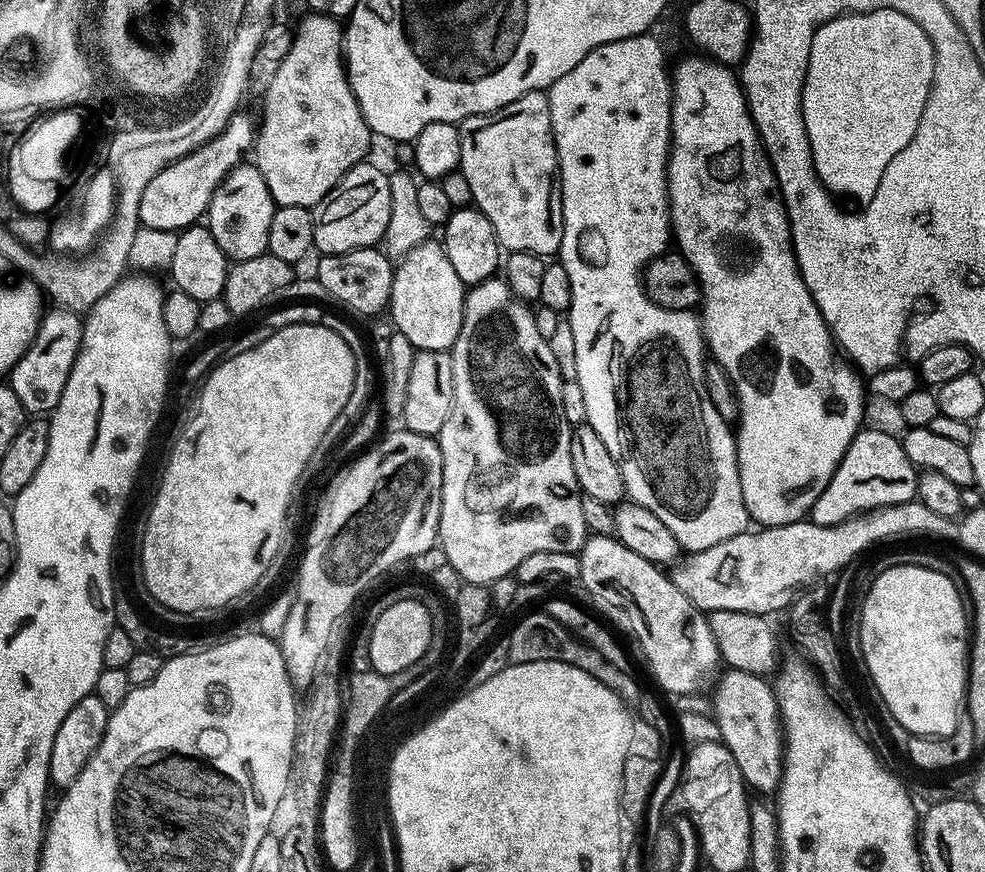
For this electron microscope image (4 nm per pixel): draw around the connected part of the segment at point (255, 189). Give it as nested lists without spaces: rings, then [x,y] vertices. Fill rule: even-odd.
[[[245,162],[228,173],[218,186],[206,213],[206,227],[214,234],[214,242],[222,246],[229,261],[258,258],[268,252],[270,218],[274,218],[277,207],[266,186],[266,178],[262,178],[255,163]]]

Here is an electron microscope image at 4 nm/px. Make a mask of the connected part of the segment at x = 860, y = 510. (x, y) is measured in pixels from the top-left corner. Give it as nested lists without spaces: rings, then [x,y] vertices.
[[[861,427],[850,442],[842,462],[834,470],[826,490],[810,509],[813,524],[830,526],[867,514],[874,508],[910,503],[918,496],[918,469],[906,458],[903,443],[880,428]]]

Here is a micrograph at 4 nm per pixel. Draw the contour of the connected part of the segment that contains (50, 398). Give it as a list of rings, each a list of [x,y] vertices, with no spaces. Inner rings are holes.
[[[56,306],[41,316],[34,342],[30,342],[26,354],[22,354],[10,373],[12,389],[18,394],[18,402],[22,402],[25,413],[48,414],[58,406],[83,337],[84,321],[77,313]]]

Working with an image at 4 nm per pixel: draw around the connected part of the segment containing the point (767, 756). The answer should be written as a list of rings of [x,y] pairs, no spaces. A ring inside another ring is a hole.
[[[728,668],[725,673],[724,677],[721,675],[715,681],[716,693],[712,696],[713,710],[711,709],[720,731],[720,740],[728,747],[730,754],[734,754],[734,762],[738,762],[738,770],[742,770],[744,783],[749,789],[757,788],[760,792],[775,793],[780,787],[784,766],[784,729],[780,718],[780,704],[776,700],[773,685],[763,676],[755,676],[737,668]]]

